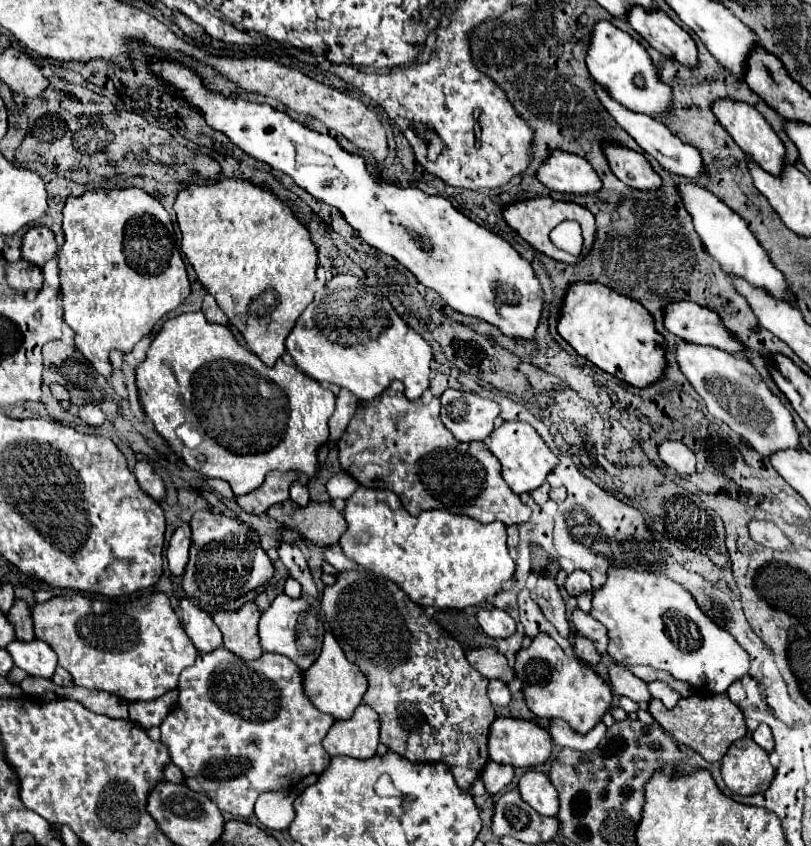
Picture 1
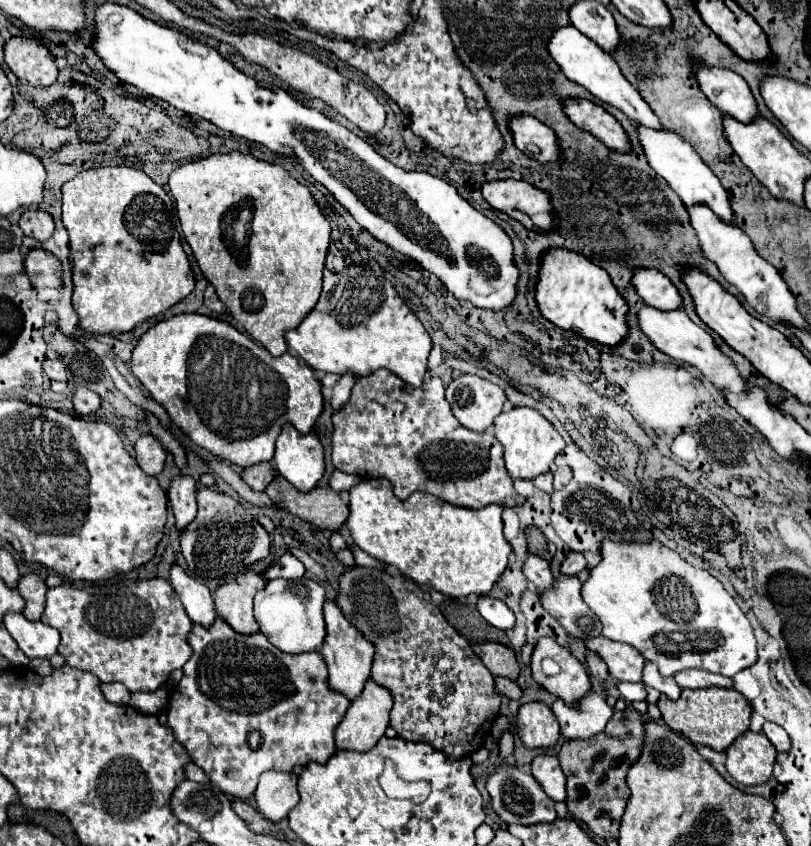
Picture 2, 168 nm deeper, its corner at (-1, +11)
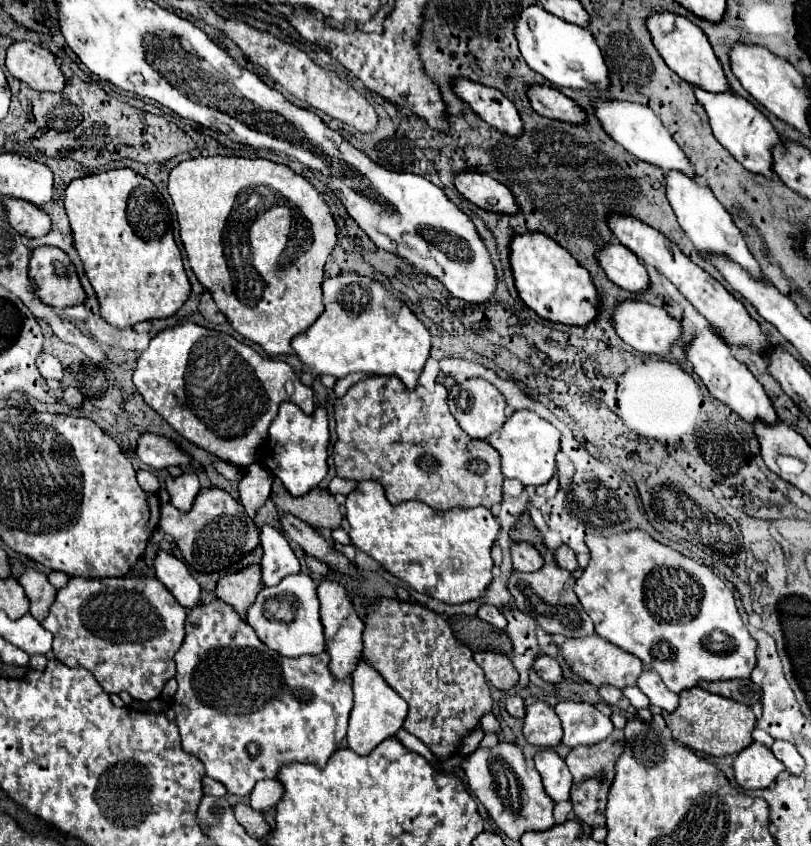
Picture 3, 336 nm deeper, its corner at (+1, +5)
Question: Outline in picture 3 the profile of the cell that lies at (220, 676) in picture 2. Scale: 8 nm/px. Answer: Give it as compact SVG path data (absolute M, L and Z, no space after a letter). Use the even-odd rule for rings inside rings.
M212 600L210 604L202 604L194 610L188 610L188 618L186 618L186 638L180 646L180 650L174 656L176 660L176 680L178 680L178 690L174 694L174 714L176 714L176 724L180 730L180 738L182 738L182 748L190 754L194 754L196 758L200 758L200 762L206 768L206 774L214 780L218 780L220 784L226 786L226 790L230 794L236 796L248 796L254 788L254 784L262 778L274 778L278 776L280 768L294 764L294 762L306 762L306 764L314 764L318 768L324 768L326 762L330 760L330 756L340 748L344 736L346 736L346 728L348 728L348 714L352 710L352 682L344 680L344 682L336 682L330 676L328 670L328 654L306 654L300 658L282 658L278 656L274 650L266 648L260 638L256 636L256 632L240 620L240 616L236 616L234 608L228 608L228 604L222 604L220 600Z

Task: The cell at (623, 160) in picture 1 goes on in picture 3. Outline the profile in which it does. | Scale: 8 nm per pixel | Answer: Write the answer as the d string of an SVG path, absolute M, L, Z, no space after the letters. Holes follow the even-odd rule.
M548 86L530 88L530 102L534 104L534 110L546 118L554 118L578 126L588 122L586 110L556 88L548 88Z

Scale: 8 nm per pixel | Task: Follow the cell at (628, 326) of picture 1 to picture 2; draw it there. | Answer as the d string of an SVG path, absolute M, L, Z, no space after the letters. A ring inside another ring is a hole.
M548 250L540 260L538 282L536 282L536 304L540 314L564 330L574 330L584 338L596 340L600 344L616 346L624 340L626 312L628 304L612 286L606 270L584 258L582 254L570 250Z

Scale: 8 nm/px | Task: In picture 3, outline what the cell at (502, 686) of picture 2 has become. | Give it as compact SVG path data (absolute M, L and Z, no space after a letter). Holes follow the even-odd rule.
M508 696L508 698L506 698L506 710L508 710L512 716L522 718L522 716L524 716L524 700L522 700L520 696Z

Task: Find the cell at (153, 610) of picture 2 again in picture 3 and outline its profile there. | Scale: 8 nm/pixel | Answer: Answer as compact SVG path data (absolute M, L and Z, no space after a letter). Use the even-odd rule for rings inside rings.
M76 576L74 580L70 580L70 582L66 584L66 588L58 590L56 600L54 600L54 604L52 604L52 608L50 608L50 614L46 616L46 620L42 622L42 626L54 634L54 646L52 646L52 652L54 652L54 656L56 656L62 664L66 664L66 666L70 666L70 668L86 668L86 670L90 670L90 672L94 674L94 678L98 680L98 684L100 684L108 694L118 694L118 692L126 690L132 698L142 700L142 702L150 702L150 700L154 700L154 698L160 696L160 692L162 692L166 680L172 678L172 676L176 674L174 654L176 654L176 650L180 648L180 644L182 644L182 640L184 640L184 634L186 634L186 632L184 632L184 620L186 620L186 616L184 616L184 608L174 600L174 596L168 592L168 588L166 588L162 582L158 582L156 578L78 580L78 576Z

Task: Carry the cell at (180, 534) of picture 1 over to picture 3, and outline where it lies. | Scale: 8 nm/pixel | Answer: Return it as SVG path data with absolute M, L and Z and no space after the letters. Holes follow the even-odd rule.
M186 472L178 478L166 478L166 492L170 494L170 504L176 506L180 512L190 512L194 498L200 492L200 482L194 472Z

